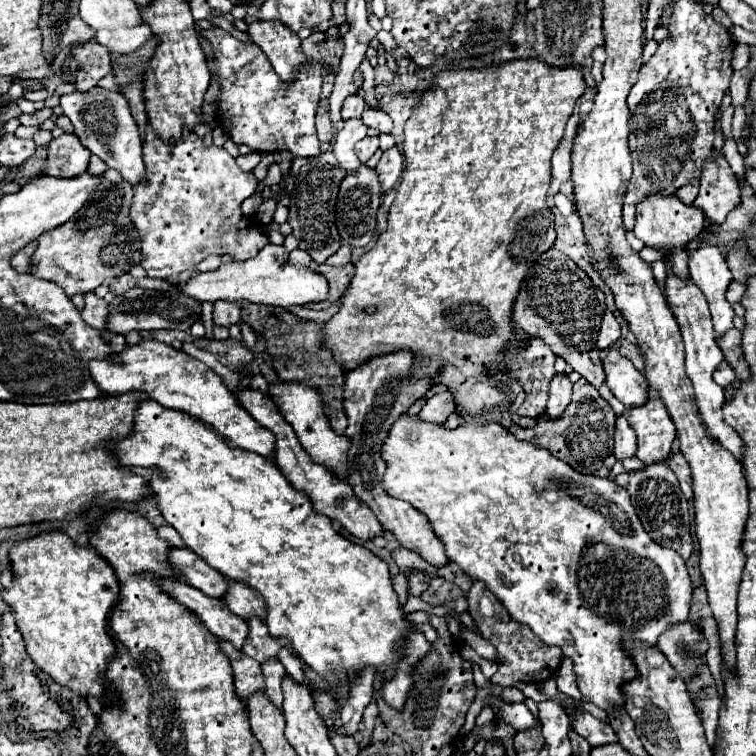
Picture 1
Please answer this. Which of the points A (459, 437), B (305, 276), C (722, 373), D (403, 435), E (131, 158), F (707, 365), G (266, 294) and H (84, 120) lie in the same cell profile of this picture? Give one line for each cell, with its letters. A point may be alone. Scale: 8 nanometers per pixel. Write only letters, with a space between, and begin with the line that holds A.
A D
B G
C
E H
F

